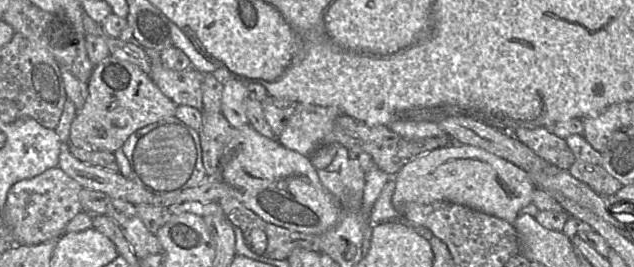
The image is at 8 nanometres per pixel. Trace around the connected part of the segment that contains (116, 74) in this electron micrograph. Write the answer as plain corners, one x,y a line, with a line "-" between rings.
108,55
94,67
87,82
88,98
71,124
69,144
86,141
95,148
115,153
138,129
174,116
177,105
165,96
152,78
137,65

